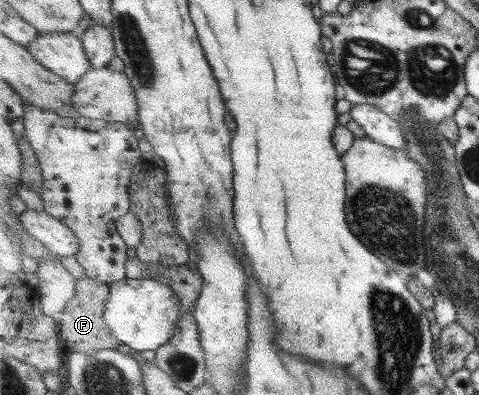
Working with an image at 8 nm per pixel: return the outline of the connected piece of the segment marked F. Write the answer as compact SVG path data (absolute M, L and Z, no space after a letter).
M80 271L77 273L76 281L76 294L60 317L59 329L62 341L66 343L66 347L72 353L80 351L93 355L99 350L115 349L122 343L112 335L111 328L105 321L107 302L111 297L111 285L90 278Z

